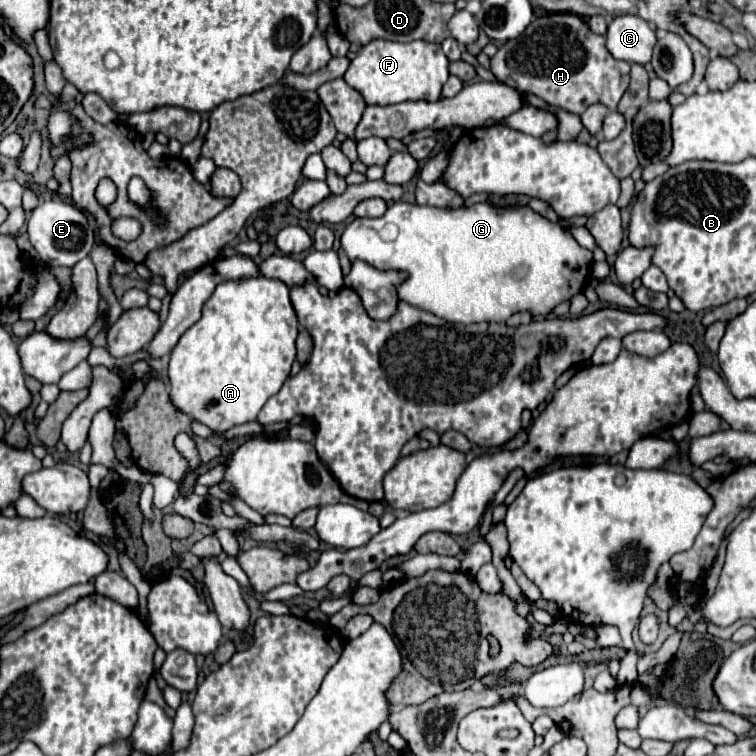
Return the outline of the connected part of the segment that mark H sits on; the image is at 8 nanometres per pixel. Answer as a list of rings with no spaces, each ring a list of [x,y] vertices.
[[[548,13],[534,17],[520,37],[498,47],[496,55],[490,57],[490,71],[500,83],[542,97],[546,103],[576,115],[582,115],[594,103],[616,111],[630,83],[630,63],[614,59],[604,43],[606,39],[592,33],[578,15]]]

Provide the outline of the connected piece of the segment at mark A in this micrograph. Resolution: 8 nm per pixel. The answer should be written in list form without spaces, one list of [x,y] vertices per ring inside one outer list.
[[[264,275],[244,281],[226,281],[214,289],[212,297],[204,303],[200,321],[180,337],[170,353],[170,401],[178,411],[214,431],[256,421],[264,403],[280,391],[296,359],[294,341],[298,337],[298,321],[288,293],[290,289],[282,281],[266,279]]]

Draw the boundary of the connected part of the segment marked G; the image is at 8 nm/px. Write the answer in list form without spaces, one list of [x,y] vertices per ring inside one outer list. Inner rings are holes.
[[[396,201],[394,205],[388,207],[388,211],[382,215],[382,217],[376,217],[376,219],[360,219],[356,217],[348,227],[346,231],[342,233],[340,237],[340,247],[342,251],[346,253],[346,257],[350,261],[366,261],[370,263],[372,267],[376,269],[402,269],[408,273],[408,279],[400,285],[398,289],[398,295],[402,301],[408,301],[410,305],[414,307],[420,307],[424,311],[430,311],[446,321],[452,321],[452,323],[480,323],[480,321],[506,321],[508,317],[512,317],[514,313],[520,313],[520,311],[530,311],[534,313],[536,317],[544,317],[548,313],[552,313],[552,309],[574,297],[576,293],[580,293],[590,277],[590,267],[592,267],[592,253],[584,247],[580,247],[576,243],[576,239],[572,237],[570,231],[562,229],[560,225],[556,223],[550,223],[548,219],[544,219],[542,215],[534,213],[530,207],[518,207],[518,209],[494,209],[490,207],[488,203],[476,203],[472,207],[460,207],[460,209],[438,209],[438,207],[422,207],[422,205],[410,205],[410,203],[402,203],[402,201]]]

